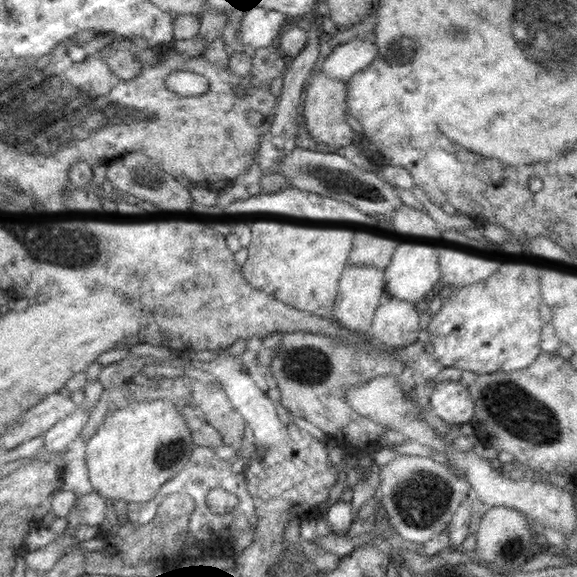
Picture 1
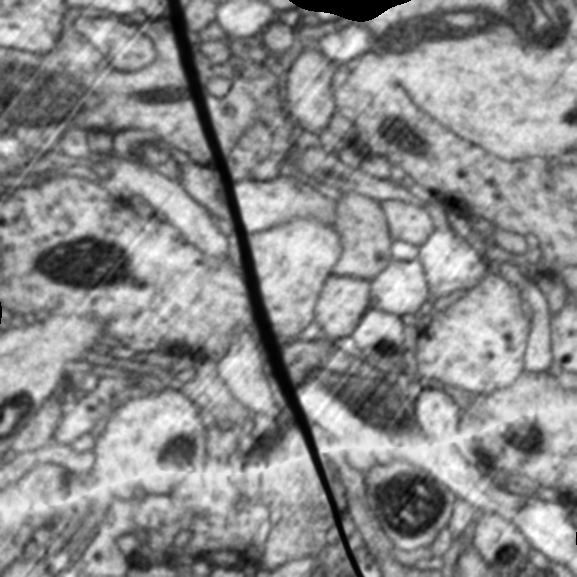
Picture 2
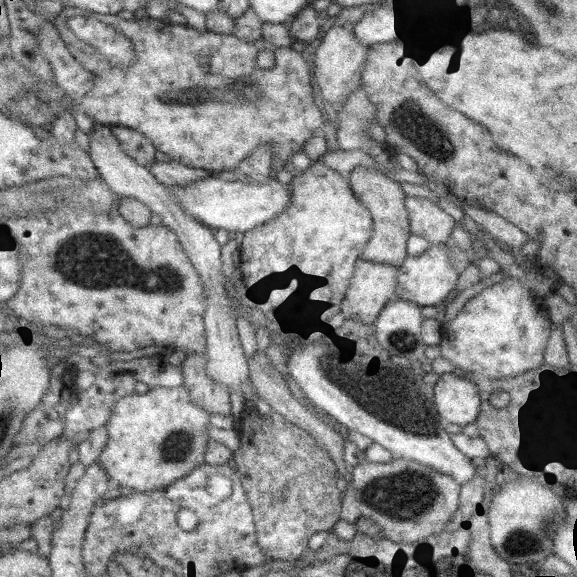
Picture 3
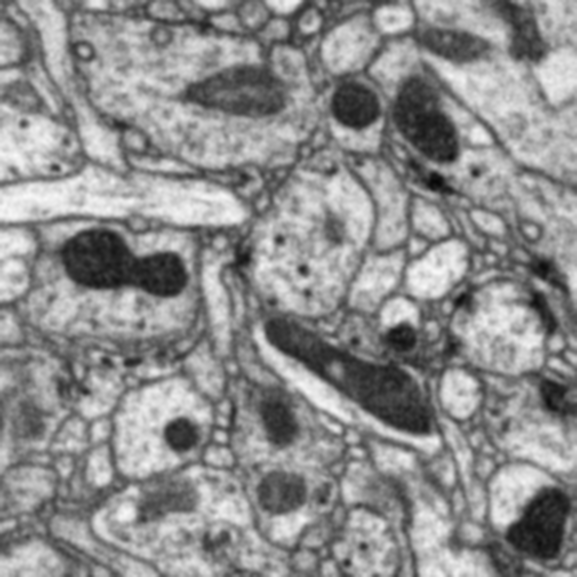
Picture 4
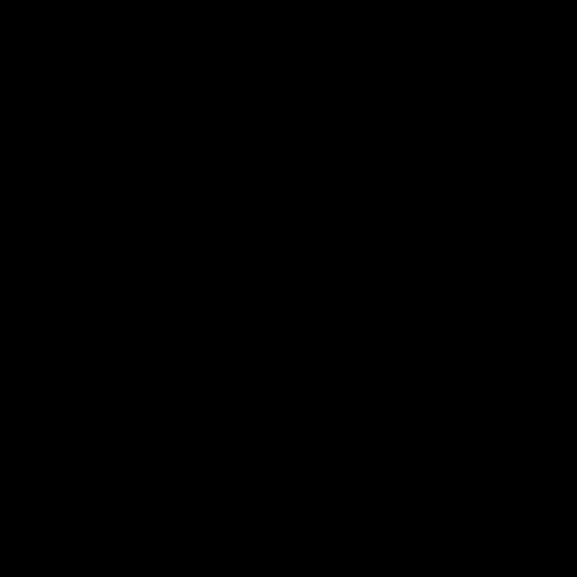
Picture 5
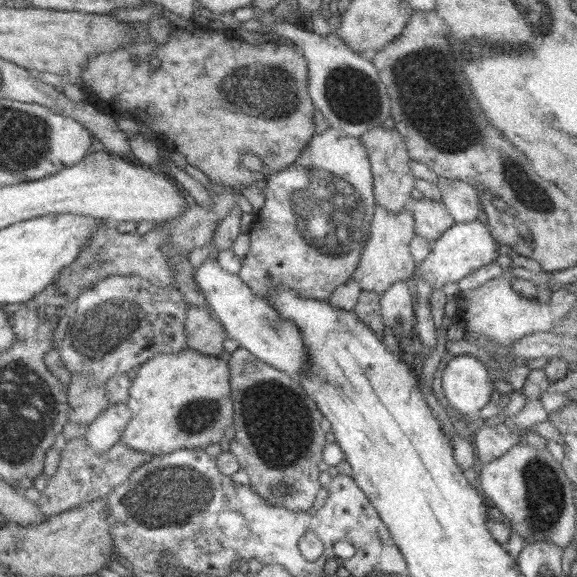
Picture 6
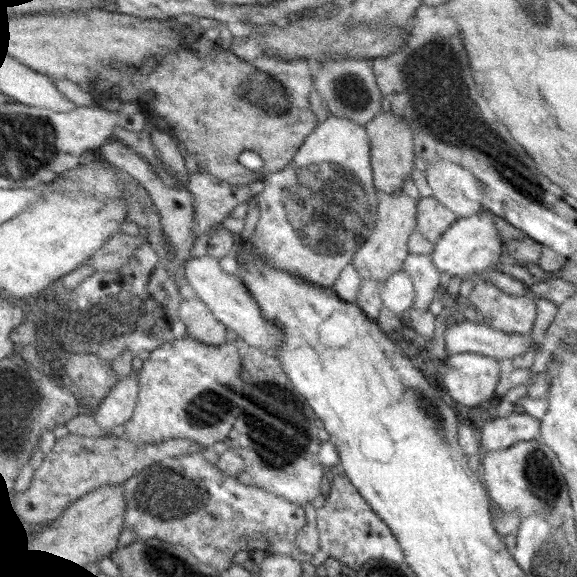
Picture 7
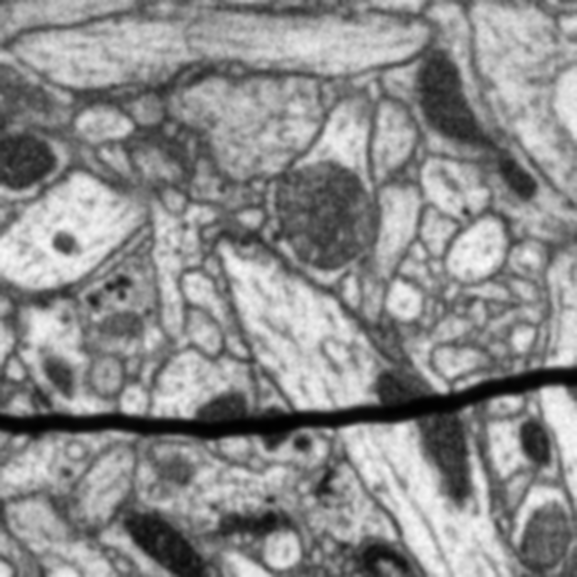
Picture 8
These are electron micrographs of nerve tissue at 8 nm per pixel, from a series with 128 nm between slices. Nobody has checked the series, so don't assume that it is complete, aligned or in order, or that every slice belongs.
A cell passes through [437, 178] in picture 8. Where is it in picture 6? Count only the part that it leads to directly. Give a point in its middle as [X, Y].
[463, 202]

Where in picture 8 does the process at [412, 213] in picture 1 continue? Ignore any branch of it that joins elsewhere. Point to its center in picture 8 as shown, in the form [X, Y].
[436, 233]

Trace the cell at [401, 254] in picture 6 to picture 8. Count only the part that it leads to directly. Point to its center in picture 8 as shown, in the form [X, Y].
[402, 208]

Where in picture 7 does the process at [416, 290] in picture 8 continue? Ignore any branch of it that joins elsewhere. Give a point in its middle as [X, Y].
[398, 293]

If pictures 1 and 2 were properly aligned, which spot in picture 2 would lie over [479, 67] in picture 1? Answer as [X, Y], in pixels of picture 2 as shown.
[467, 59]

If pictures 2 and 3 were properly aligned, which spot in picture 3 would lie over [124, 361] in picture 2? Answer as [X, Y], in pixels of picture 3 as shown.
[122, 363]

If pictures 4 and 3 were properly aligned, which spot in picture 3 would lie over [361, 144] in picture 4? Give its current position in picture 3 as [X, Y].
[361, 144]

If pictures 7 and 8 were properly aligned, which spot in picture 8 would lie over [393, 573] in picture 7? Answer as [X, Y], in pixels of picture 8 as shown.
[392, 563]

